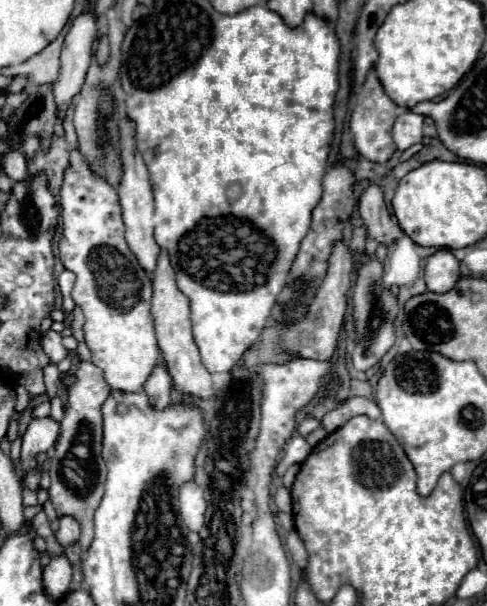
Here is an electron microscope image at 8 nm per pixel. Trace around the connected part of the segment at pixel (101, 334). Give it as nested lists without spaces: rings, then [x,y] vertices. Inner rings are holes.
[[[71,150],[69,168],[65,170],[65,180],[61,186],[61,218],[65,236],[59,242],[59,258],[63,266],[77,274],[77,282],[73,288],[73,300],[83,310],[85,324],[85,344],[93,354],[93,364],[97,364],[105,372],[105,380],[113,390],[121,392],[141,392],[149,372],[161,360],[161,352],[155,338],[155,324],[149,312],[151,308],[151,278],[139,266],[137,258],[131,254],[125,244],[125,224],[121,220],[121,206],[117,200],[117,192],[99,176],[95,176],[79,150]]]

